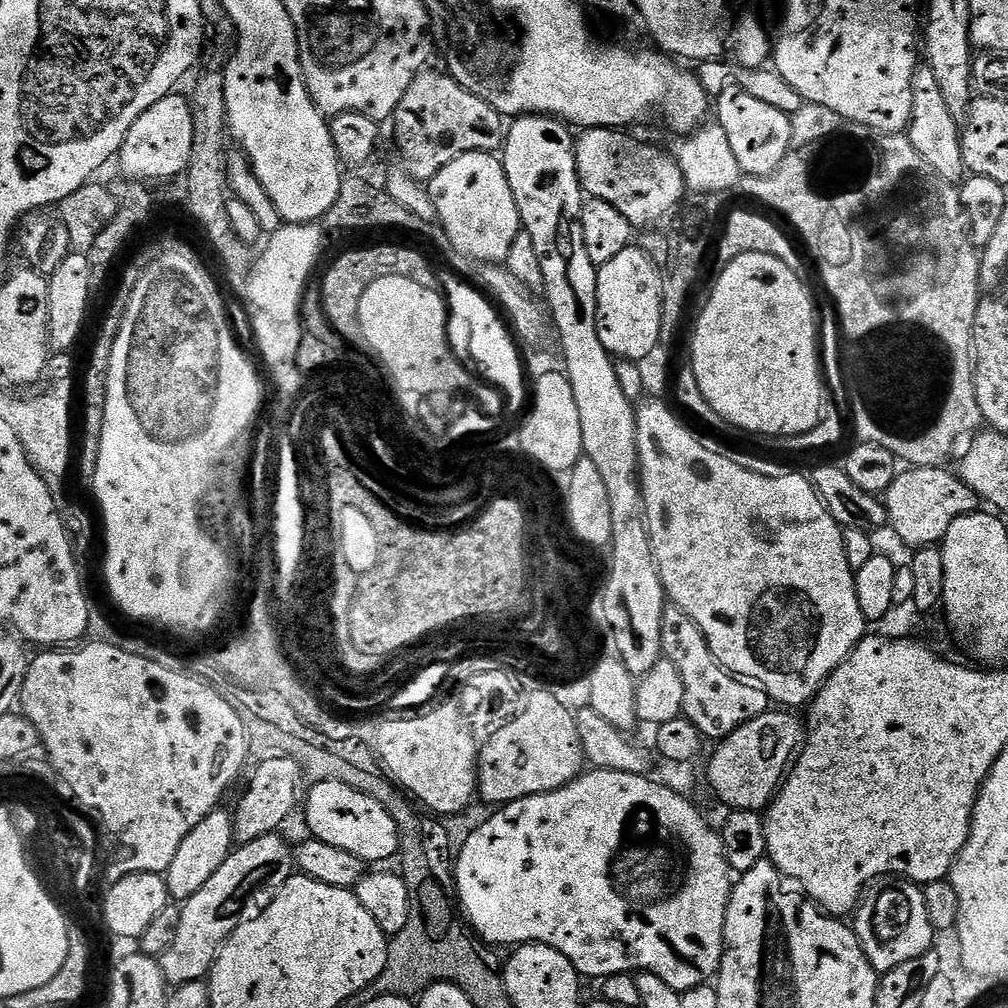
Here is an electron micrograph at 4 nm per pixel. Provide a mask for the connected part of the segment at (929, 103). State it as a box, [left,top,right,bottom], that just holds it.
[906,66,966,185]

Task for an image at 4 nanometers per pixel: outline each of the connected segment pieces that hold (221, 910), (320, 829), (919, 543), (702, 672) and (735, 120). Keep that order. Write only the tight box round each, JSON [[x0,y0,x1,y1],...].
[[158,834,293,986],[304,781,400,866],[882,466,978,550],[660,607,770,742],[714,89,793,176]]

